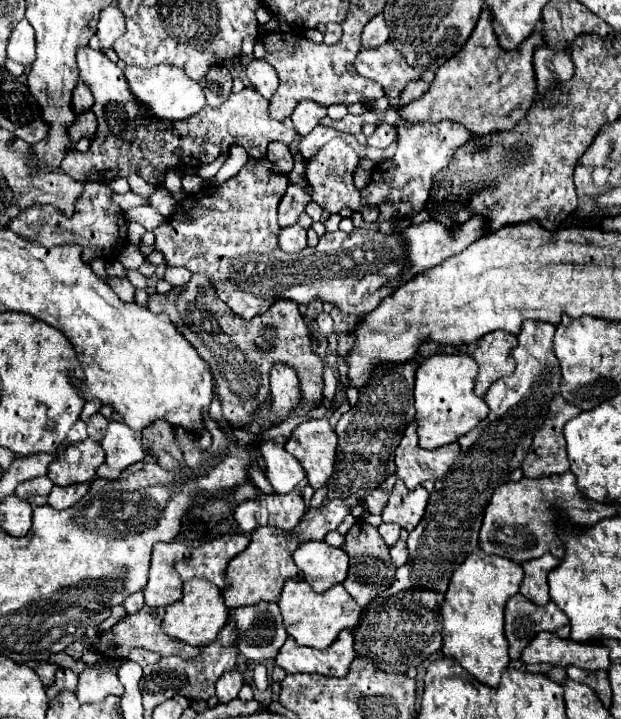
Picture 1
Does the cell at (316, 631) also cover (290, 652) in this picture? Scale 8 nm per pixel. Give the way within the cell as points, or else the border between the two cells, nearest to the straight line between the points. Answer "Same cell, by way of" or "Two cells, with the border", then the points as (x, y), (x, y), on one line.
Two cells, with the border (289, 635), (300, 646), (326, 649), (339, 638), (339, 635), (344, 630), (352, 630)

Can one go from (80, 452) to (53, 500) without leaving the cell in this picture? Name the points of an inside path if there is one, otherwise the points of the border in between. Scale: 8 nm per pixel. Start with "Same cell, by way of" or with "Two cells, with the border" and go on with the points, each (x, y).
Two cells, with the border (53, 485), (57, 485), (57, 487), (68, 487), (72, 484), (91, 482)

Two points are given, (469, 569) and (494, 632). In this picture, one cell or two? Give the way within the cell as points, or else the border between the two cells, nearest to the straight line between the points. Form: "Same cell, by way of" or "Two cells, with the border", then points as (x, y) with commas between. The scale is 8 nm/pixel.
Same cell, by way of (481, 600)

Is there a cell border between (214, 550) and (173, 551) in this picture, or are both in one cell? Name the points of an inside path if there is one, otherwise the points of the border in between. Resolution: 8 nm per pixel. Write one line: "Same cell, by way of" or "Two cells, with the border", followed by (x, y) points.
Two cells, with the border (183, 582), (183, 580), (180, 578), (180, 575), (177, 575), (174, 566), (179, 561), (184, 561), (185, 559), (188, 559), (191, 556), (191, 548)

